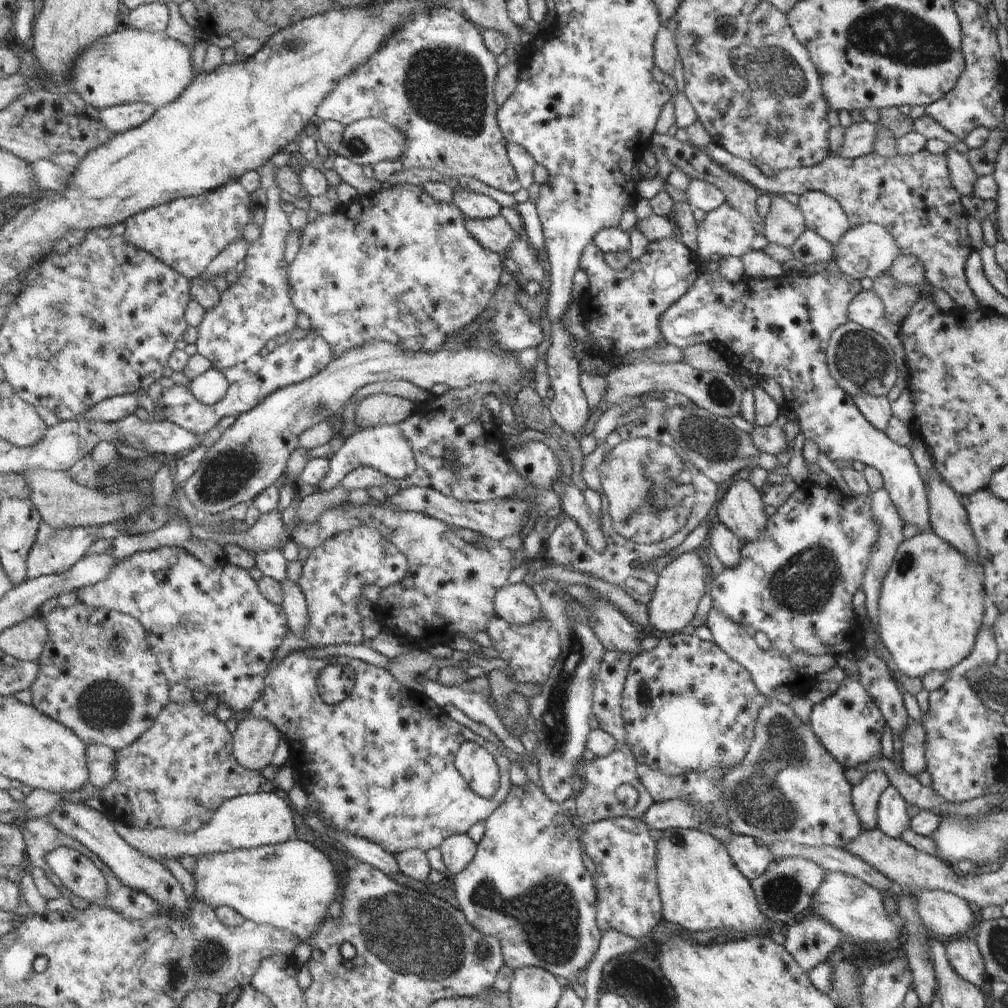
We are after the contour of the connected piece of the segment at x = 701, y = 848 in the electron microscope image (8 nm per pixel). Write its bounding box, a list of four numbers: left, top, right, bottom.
[657,828,766,940]

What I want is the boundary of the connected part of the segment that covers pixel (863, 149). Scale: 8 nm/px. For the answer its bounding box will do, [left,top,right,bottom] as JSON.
[838,121,878,159]

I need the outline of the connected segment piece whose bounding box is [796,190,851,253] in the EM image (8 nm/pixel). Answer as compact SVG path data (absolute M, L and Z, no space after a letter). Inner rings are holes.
M803 191L798 196L798 203L805 228L813 230L825 242L829 242L832 252L836 252L836 245L840 237L850 228L847 215L836 200L819 191Z

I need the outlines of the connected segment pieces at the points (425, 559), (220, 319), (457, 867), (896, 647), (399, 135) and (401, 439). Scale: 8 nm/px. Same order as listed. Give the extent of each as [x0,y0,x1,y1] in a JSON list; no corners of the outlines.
[[291,504,533,640],[197,162,299,371],[439,834,478,877],[876,530,984,679],[337,119,406,166],[317,424,417,491]]

